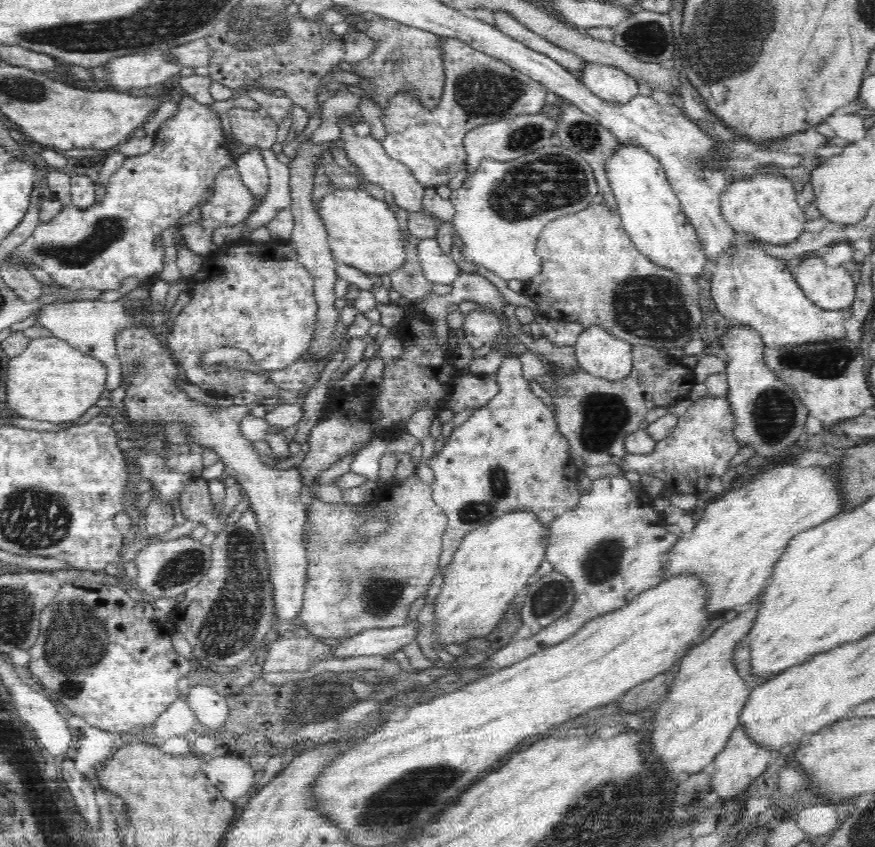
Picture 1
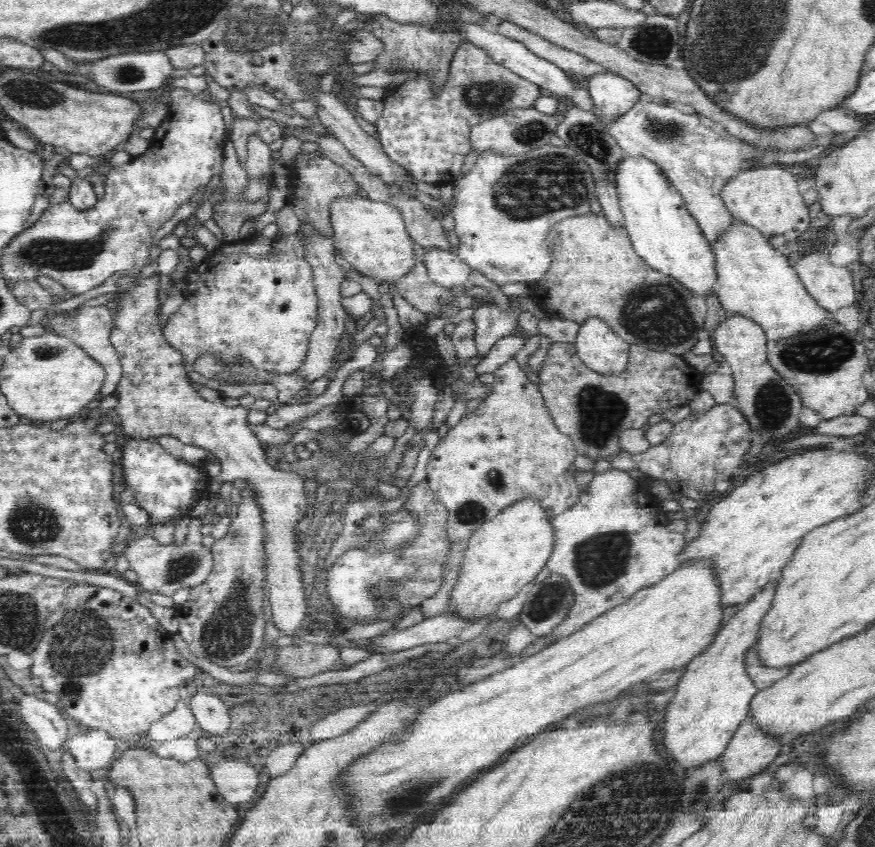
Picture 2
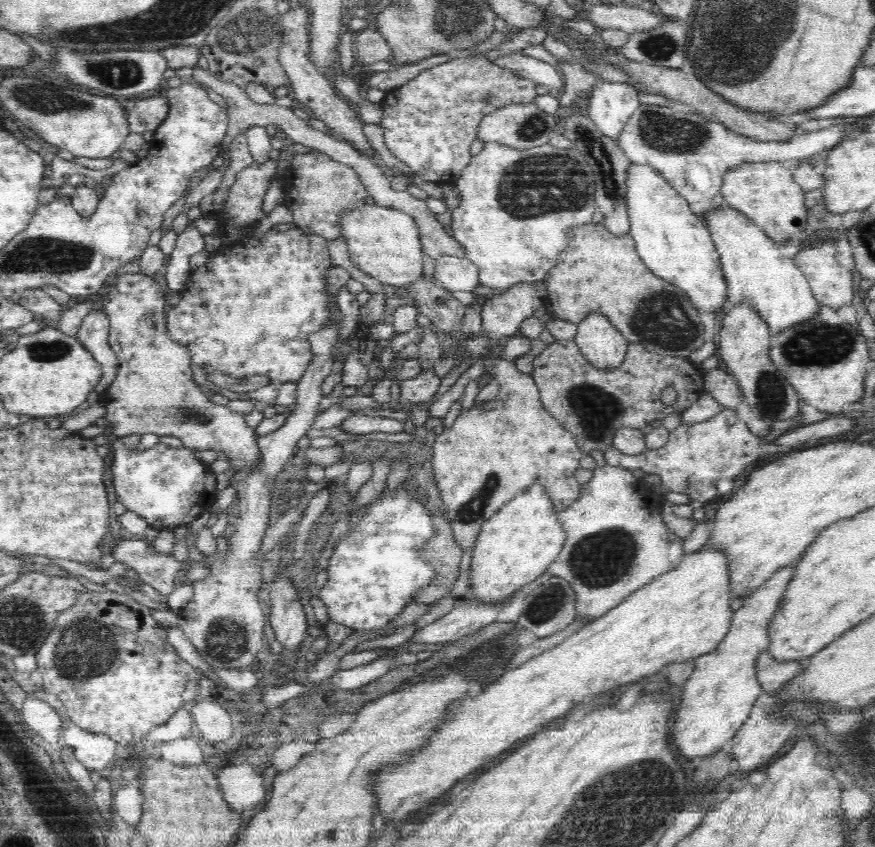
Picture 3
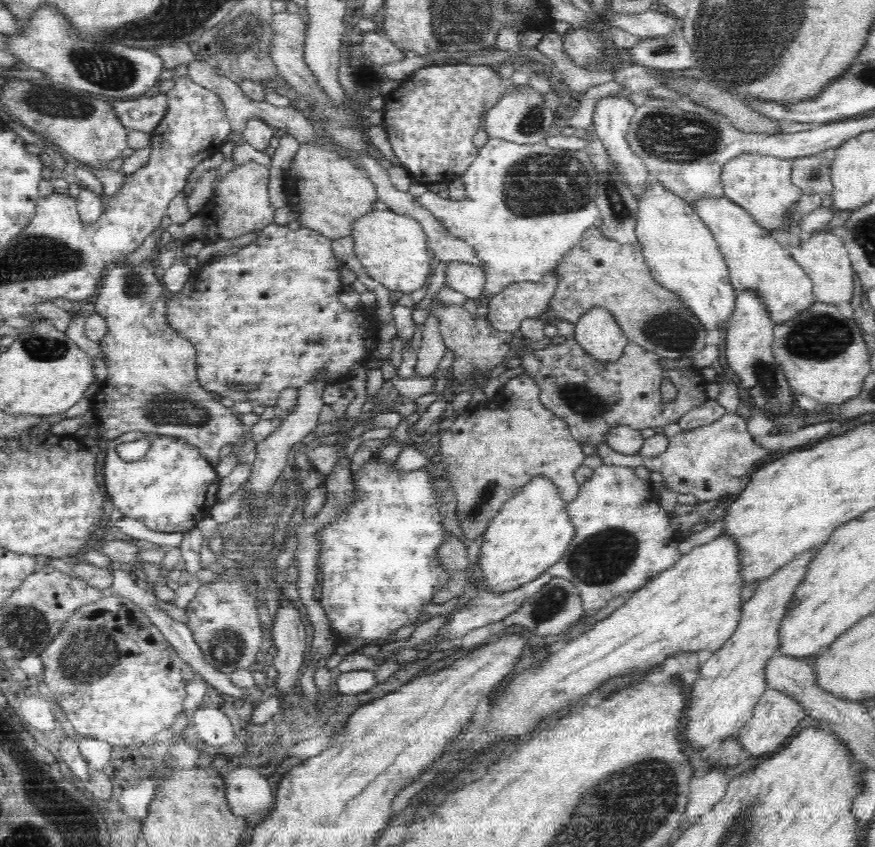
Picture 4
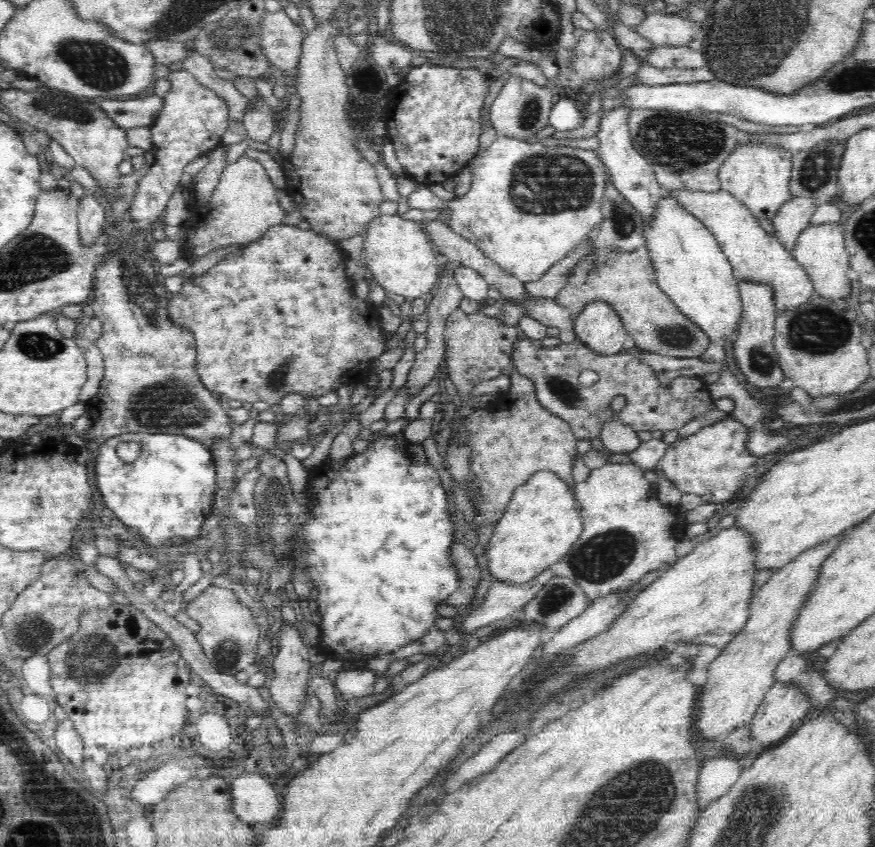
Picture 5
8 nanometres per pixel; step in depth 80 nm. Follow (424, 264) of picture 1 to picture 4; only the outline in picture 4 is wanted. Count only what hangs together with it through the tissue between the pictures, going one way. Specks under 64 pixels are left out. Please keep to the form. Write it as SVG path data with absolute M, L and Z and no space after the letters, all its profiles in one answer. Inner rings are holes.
M448 263L445 284L477 301L485 300L486 284L481 268L468 263Z

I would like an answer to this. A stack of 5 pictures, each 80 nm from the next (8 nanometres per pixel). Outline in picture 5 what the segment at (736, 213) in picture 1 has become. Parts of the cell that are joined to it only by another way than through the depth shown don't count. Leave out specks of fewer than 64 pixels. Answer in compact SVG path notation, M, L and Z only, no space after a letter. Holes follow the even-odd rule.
M742 142L738 144L738 148L732 152L729 158L720 165L719 180L722 190L725 193L730 193L741 204L746 205L746 208L758 219L767 218L772 220L778 214L780 208L794 197L791 191L791 176L792 176L792 156L788 150L781 146L771 146L771 144L759 144L756 146L753 142Z

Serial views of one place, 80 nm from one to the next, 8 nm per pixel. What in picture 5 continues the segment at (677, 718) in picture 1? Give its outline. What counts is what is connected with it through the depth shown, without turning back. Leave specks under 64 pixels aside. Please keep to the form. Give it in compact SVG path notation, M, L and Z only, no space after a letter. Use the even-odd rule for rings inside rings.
M841 535L832 537L805 550L787 565L777 569L755 592L748 607L748 620L741 628L740 634L736 634L732 642L722 649L720 656L712 661L708 668L708 682L702 686L696 726L706 740L724 736L724 732L728 730L746 726L754 718L757 707L775 683L774 672L778 664L782 662L782 658L793 654L789 645L789 626L798 615L798 609L805 598L808 598L809 590L814 588L813 582L820 564L840 538Z

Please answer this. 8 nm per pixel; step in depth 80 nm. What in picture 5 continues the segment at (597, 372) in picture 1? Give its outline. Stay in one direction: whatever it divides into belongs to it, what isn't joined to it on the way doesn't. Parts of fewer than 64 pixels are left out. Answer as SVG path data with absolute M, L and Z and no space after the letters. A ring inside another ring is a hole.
M604 301L588 304L575 316L574 333L581 344L604 357L618 354L630 343L621 318Z

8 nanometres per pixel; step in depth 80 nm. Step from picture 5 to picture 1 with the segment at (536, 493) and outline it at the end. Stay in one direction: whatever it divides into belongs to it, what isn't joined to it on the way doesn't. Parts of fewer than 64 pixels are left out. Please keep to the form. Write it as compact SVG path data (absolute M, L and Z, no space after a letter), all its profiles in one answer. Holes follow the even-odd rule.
M522 510L514 511L506 514L506 516L495 518L494 521L489 522L487 525L475 528L472 532L466 534L464 538L462 538L462 542L460 542L457 551L453 554L453 559L445 572L442 592L440 592L440 596L436 598L436 624L438 624L438 628L436 628L436 640L442 642L442 644L446 644L446 642L454 642L454 640L470 638L470 632L472 632L474 636L486 636L488 633L492 632L492 630L500 624L502 614L506 615L509 612L508 608L510 608L510 602L512 602L518 592L521 592L523 587L528 584L528 581L534 576L534 572L536 572L540 564L544 562L547 555L546 545L544 545L544 541L542 541L544 534L546 534L546 527L544 527L544 524L538 521L536 516L533 516L532 512L525 512Z

